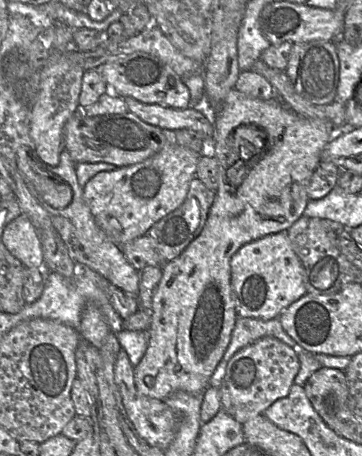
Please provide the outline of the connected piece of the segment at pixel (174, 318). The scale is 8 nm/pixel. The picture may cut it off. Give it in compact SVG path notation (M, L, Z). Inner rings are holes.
M236 88L229 91L221 109L215 115L214 132L208 149L210 154L219 162L219 185L218 189L215 191L216 196L209 210L206 223L200 233L177 258L167 261L160 266L163 273L152 297L151 324L148 330L148 348L142 360L138 365L134 366L135 384L141 394L164 401L169 395L178 391L203 393L209 387L210 378L230 343L237 319L231 285L231 258L234 253L246 243L269 234L282 231L287 232L287 230L304 214L310 200L307 192L310 179L314 171L319 167L321 161L324 160L325 146L335 133L337 132L335 132L334 127L330 122L301 116L293 112L277 97L270 100L260 100L248 97L239 92ZM237 129L239 129L239 135L237 135L236 139L231 143L231 133Z

